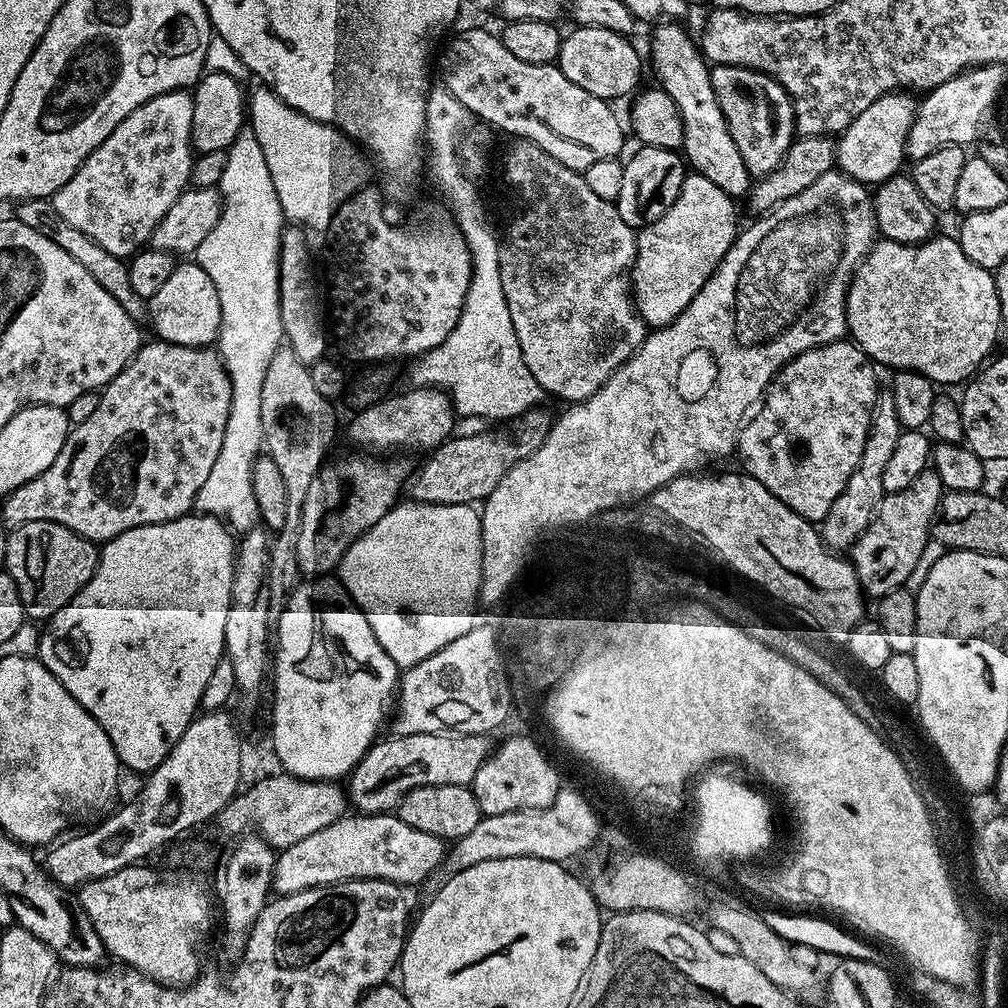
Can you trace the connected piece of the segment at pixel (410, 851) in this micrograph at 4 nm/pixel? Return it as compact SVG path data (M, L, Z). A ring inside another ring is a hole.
M345 814L330 826L294 842L294 846L283 849L276 857L274 888L281 896L298 894L311 888L325 888L331 884L341 884L343 880L385 880L391 884L409 886L420 884L427 876L436 876L446 857L446 844L434 834L425 834L415 826L402 822L395 814L369 816L367 814Z

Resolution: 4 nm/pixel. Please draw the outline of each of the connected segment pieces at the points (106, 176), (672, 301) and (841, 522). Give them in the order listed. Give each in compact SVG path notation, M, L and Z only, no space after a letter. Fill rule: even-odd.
M179 88L166 94L158 94L150 98L134 114L127 116L82 162L82 166L50 198L54 210L70 222L70 226L82 230L86 238L94 238L98 246L114 254L131 258L141 251L151 241L154 230L162 218L166 218L166 210L178 202L178 198L189 187L192 178L192 162L194 159L194 149L192 147L192 123L194 122L194 102L191 91Z
M692 172L685 175L682 190L678 198L674 198L674 206L670 206L670 210L666 210L666 214L662 214L658 222L650 222L645 228L637 231L636 257L630 273L630 291L637 313L649 329L664 328L674 322L674 318L678 318L678 314L682 314L682 310L686 310L686 306L694 302L694 294L698 294L698 290L706 286L706 282L722 262L726 250L730 250L730 246L736 241L736 204L737 201L728 196L726 190L714 186L710 178L702 178L702 174Z
M884 390L877 395L876 404L872 407L872 425L868 427L866 446L862 450L860 465L850 474L850 482L846 482L846 490L838 494L834 506L830 506L830 514L819 525L820 539L832 550L848 550L856 539L868 529L868 523L876 517L880 503L884 501L885 490L882 486L882 474L886 471L886 461L892 457L894 445L901 434L898 422L898 410L894 410L894 398L891 391Z

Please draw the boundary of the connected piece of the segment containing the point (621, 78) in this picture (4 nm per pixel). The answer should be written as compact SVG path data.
M579 26L571 30L573 32L569 36L567 33L560 42L558 65L562 74L570 82L604 101L615 102L619 96L631 97L637 91L636 83L640 80L640 56L631 44L633 41L610 30Z

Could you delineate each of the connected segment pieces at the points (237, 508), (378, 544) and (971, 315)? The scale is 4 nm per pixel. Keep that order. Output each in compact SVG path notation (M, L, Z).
M245 127L227 150L226 166L218 185L220 217L214 230L206 234L202 246L194 253L195 263L210 274L222 310L218 337L220 360L230 378L230 416L226 418L226 434L222 450L210 469L210 474L198 490L194 505L197 513L216 516L233 533L243 534L257 527L260 515L254 502L252 466L261 455L262 382L270 358L282 347L284 327L280 309L280 236L286 221L284 211L274 191L266 157L258 147L251 128Z
M397 503L379 522L364 532L344 552L338 565L339 583L352 598L352 603L366 614L374 638L390 654L397 669L412 668L422 658L438 654L454 638L462 638L474 626L472 611L478 608L482 538L480 512L470 504Z
M933 235L931 240L923 240L920 244L903 244L883 238L877 239L872 249L865 254L852 281L848 284L848 297L844 303L846 318L848 319L848 336L859 344L861 350L868 355L869 360L877 365L892 368L891 370L903 370L905 372L917 372L926 378L930 378L937 386L943 384L963 385L965 381L976 375L982 365L993 355L992 347L1000 340L1000 307L998 306L998 290L996 289L996 277L989 269L978 266L966 258L959 239L948 236Z

